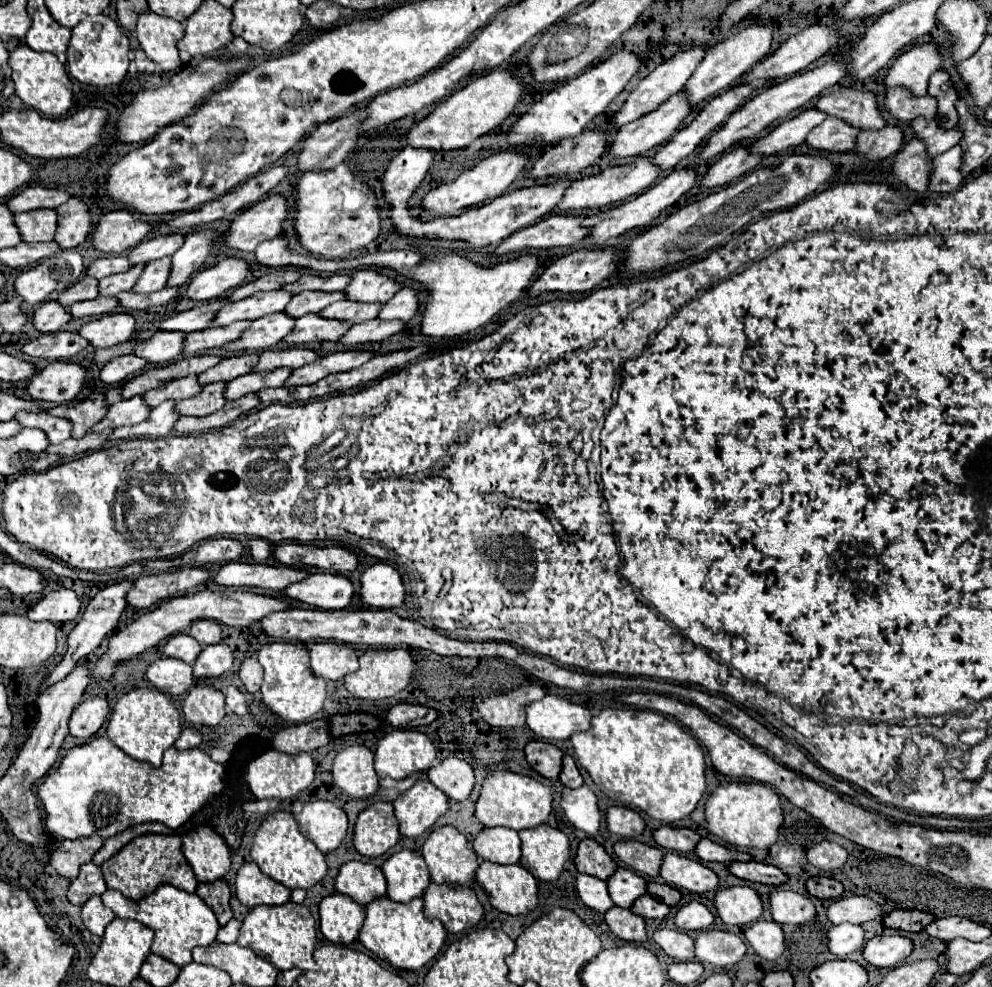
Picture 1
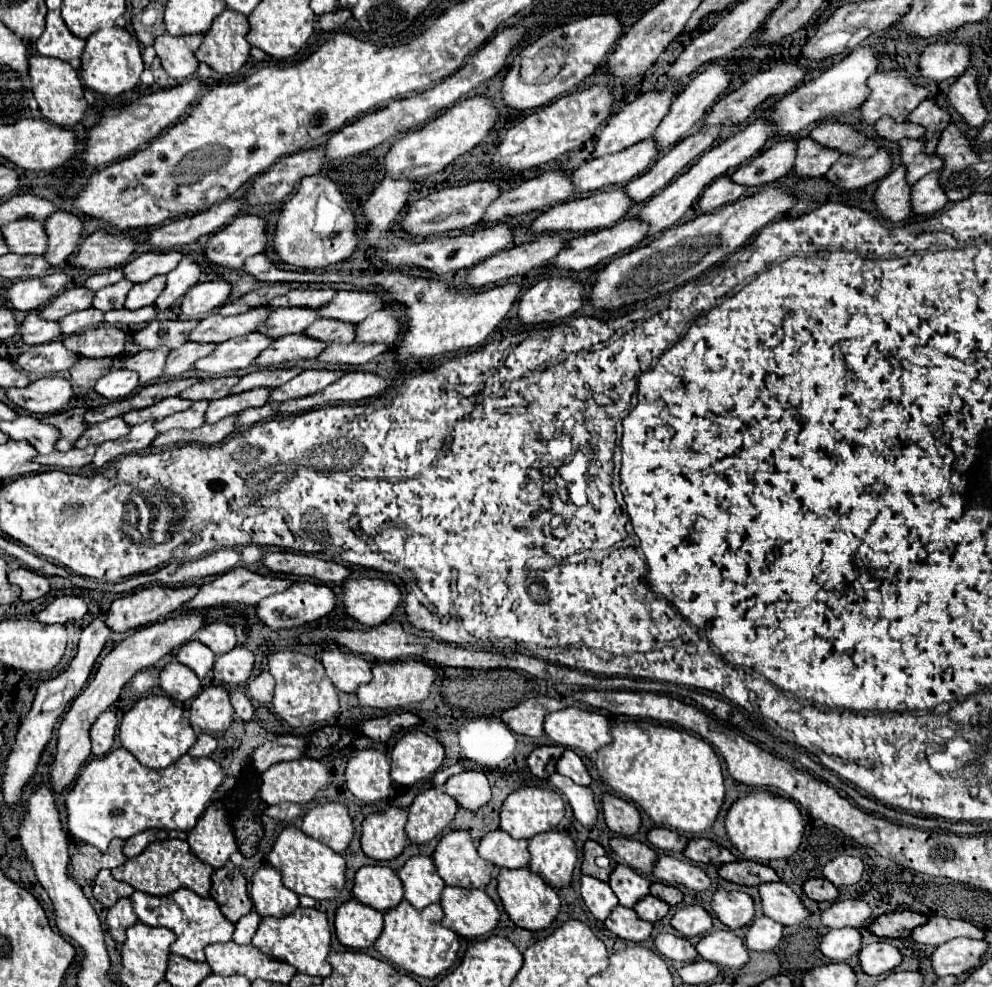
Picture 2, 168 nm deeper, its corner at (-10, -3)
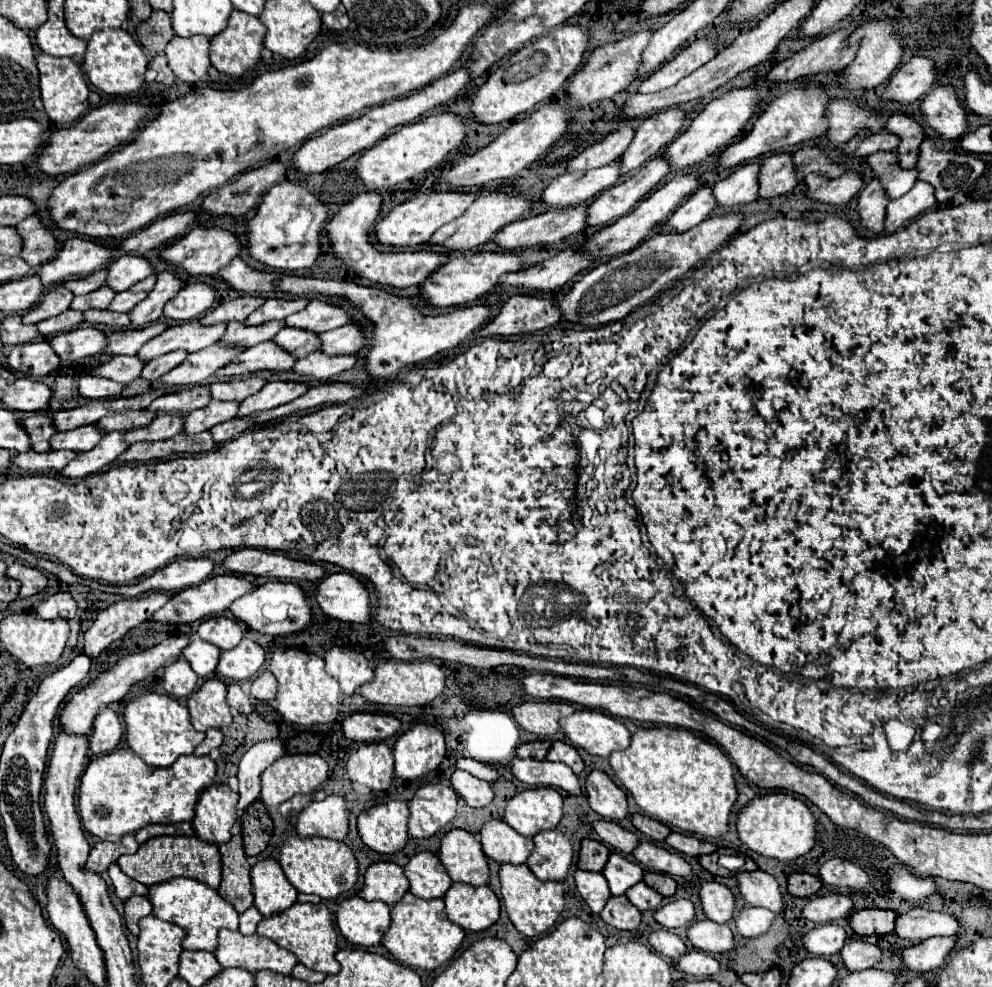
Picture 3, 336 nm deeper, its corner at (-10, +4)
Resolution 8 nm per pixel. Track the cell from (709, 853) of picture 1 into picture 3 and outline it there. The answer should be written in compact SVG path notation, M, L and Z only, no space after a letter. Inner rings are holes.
M670 833L666 843L680 851L680 853L686 853L686 855L694 855L694 857L700 857L700 855L706 855L706 853L714 853L718 851L720 847L710 843L710 841L700 841L696 837L690 837L690 835L682 835L682 833Z

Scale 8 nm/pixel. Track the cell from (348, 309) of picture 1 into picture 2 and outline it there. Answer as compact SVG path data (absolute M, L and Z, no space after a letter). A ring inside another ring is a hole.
M316 320L306 330L306 336L322 342L352 342L354 340L354 326L346 326L346 322L328 322Z

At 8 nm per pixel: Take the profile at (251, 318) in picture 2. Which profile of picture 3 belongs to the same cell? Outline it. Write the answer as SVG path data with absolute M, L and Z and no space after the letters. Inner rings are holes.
M192 319L190 323L178 323L168 327L156 339L150 339L140 351L138 357L150 361L152 357L164 355L168 351L184 349L184 351L200 351L218 339L222 339L222 331L226 331L226 323L216 323L210 327L202 327L200 319Z

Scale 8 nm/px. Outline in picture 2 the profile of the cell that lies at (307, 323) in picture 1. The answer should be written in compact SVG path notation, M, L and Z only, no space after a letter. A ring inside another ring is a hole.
M290 334L286 338L278 338L268 346L254 362L254 368L274 368L282 362L292 360L308 360L316 358L326 348L326 342L314 342L314 338L306 338L306 334Z

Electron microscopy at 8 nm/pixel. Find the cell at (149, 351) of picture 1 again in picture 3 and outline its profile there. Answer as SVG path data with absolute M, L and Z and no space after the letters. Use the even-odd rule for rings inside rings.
M116 355L108 363L100 365L96 371L92 371L92 375L108 377L108 379L114 379L118 383L128 385L128 383L132 383L134 379L138 379L142 375L144 365L146 363L142 363L142 359L138 359L138 355L134 355L134 357Z

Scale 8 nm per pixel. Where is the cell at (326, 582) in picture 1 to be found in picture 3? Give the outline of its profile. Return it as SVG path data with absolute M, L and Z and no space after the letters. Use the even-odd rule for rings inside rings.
M268 581L260 585L254 593L248 593L236 599L228 611L260 633L288 635L288 633L296 633L302 627L306 627L312 615L312 605L310 605L308 593L300 585L290 583L290 581Z

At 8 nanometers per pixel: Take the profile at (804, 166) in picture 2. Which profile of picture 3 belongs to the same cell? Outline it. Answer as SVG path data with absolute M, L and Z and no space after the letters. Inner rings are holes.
M774 153L762 161L760 197L780 197L800 185L794 153Z

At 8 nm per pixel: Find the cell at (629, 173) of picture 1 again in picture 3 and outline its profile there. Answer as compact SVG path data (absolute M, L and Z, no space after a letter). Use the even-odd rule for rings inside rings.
M588 203L574 207L554 207L530 219L514 221L498 231L496 245L502 249L524 249L536 243L556 243L586 229Z

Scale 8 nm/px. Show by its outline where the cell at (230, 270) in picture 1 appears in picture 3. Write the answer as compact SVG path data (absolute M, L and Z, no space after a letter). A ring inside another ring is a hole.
M206 283L184 285L176 297L172 297L164 307L164 317L174 321L190 321L204 315L216 297L216 289Z

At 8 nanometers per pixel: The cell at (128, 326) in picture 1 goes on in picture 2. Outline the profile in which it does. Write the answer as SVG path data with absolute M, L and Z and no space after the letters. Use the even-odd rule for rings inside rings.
M98 326L82 334L64 336L62 344L82 358L114 358L124 354L128 336L116 326Z

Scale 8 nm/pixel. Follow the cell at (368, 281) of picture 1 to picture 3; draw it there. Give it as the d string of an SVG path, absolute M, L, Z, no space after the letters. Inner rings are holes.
M312 299L302 311L286 317L284 321L288 327L300 327L314 333L324 333L350 323L350 319L352 317L344 307L332 305L328 301Z

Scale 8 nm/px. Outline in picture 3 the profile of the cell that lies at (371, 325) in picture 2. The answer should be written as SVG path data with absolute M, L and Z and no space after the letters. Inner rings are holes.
M348 323L334 331L322 333L322 351L328 355L344 355L358 353L366 345L364 329L358 323Z

